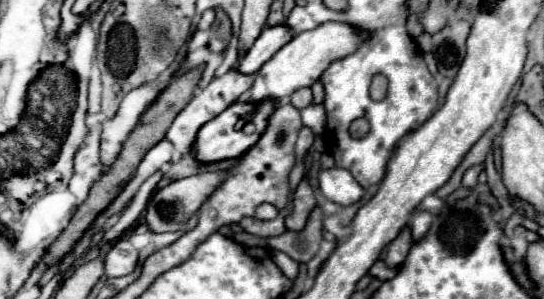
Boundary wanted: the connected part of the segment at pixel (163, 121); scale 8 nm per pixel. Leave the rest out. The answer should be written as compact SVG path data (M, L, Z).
M201 68L189 70L187 74L179 76L175 84L171 84L169 88L165 88L165 90L159 94L159 98L155 100L155 104L141 116L139 124L135 126L135 130L133 130L133 132L129 134L129 138L125 140L125 144L123 144L117 160L115 160L115 162L111 164L111 168L91 186L87 200L77 208L77 212L73 214L69 226L67 226L67 228L63 230L63 234L55 240L55 244L51 244L51 248L47 248L47 252L43 254L43 258L39 260L39 264L45 264L45 266L57 264L57 262L75 246L75 242L83 236L83 232L93 224L93 220L99 216L99 212L103 212L103 210L107 208L107 204L129 184L129 180L135 176L137 166L139 166L139 162L143 160L143 156L147 154L147 150L151 150L159 140L165 138L165 132L167 132L167 128L171 126L171 120L175 120L175 116L185 108L187 100L191 100L191 92L193 92L193 88L197 86L199 78L201 78Z

